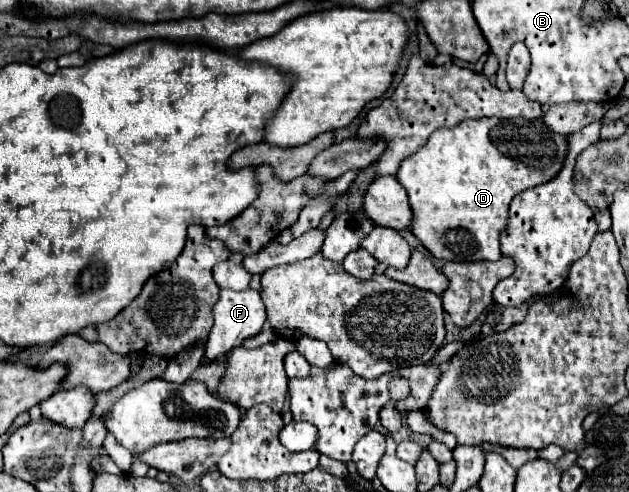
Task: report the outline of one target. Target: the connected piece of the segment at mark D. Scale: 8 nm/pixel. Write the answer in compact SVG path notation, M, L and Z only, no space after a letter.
M488 117L488 119L468 119L464 123L460 123L458 127L452 127L452 129L440 129L436 133L430 135L428 143L424 147L420 147L420 151L416 151L414 155L410 155L408 159L404 159L404 163L400 163L400 169L396 173L396 179L404 185L406 193L408 193L408 199L410 199L410 207L412 207L412 223L410 223L410 233L436 257L436 259L444 259L444 261L496 261L500 259L500 241L498 241L498 235L500 231L506 227L506 219L508 219L508 205L510 201L530 189L530 187L536 187L536 185L542 185L546 183L548 179L552 179L562 163L564 163L564 157L566 157L566 137L564 135L558 135L558 133L548 133L546 127L540 123L540 121L524 121L524 123L498 123L496 119Z

